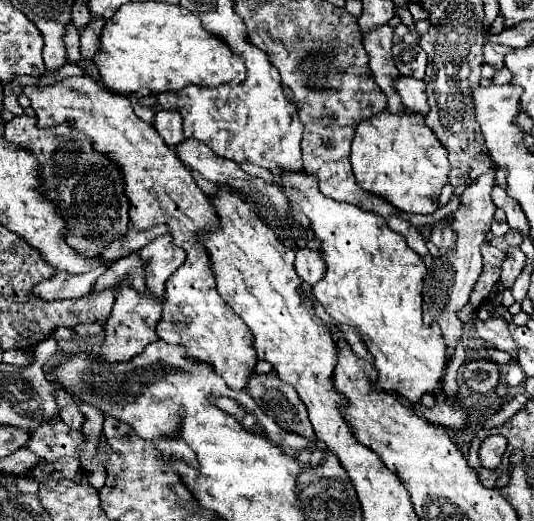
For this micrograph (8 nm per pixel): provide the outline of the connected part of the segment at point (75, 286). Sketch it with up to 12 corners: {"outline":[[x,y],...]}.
{"outline":[[105,266],[85,274],[57,272],[31,288],[41,300],[83,298]]}

